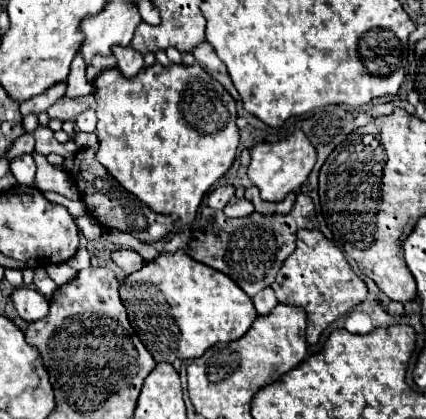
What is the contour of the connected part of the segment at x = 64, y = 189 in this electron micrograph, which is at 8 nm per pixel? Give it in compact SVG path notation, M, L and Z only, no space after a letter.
M33 153L33 159L37 163L37 177L35 183L39 189L43 191L55 191L67 199L79 199L79 191L75 187L75 183L71 181L71 177L67 175L67 171L63 171L61 167L53 167L43 155Z

